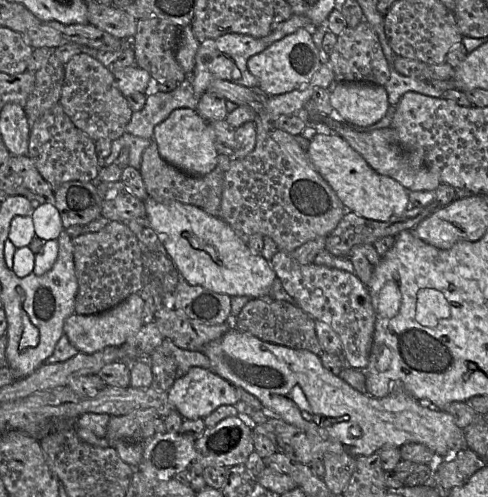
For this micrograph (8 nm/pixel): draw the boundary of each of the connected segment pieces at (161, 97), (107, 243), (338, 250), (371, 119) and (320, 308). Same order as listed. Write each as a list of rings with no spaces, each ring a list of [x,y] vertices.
[[[179,83],[171,92],[162,92],[152,86],[146,97],[144,107],[132,113],[126,132],[148,140],[153,139],[155,126],[166,120],[174,110],[196,110],[199,103],[199,97],[186,83]]]
[[[108,222],[98,232],[81,234],[72,239],[78,293],[76,296],[75,313],[79,315],[94,315],[106,312],[128,299],[131,295],[140,293],[144,285],[144,266],[142,260],[142,244],[125,223]]]
[[[435,201],[427,206],[410,206],[403,214],[387,221],[370,220],[346,211],[335,229],[326,237],[325,249],[337,257],[348,257],[357,245],[371,244],[386,237],[396,237],[413,229],[432,214],[443,208]]]
[[[347,82],[335,83],[327,89],[330,89],[330,102],[339,114],[338,117],[350,126],[371,126],[381,120],[390,107],[388,94],[384,86]]]
[[[278,250],[269,263],[282,288],[295,300],[295,303],[313,319],[328,324],[339,335],[345,367],[365,369],[369,363],[376,321],[376,311],[366,285],[354,273],[315,263],[302,265],[290,253],[283,250]]]

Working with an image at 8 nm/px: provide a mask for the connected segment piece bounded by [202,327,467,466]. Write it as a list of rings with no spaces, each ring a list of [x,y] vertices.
[[[233,327],[226,332],[222,337],[208,343],[202,352],[209,358],[211,363],[211,370],[213,370],[220,377],[224,378],[235,387],[241,387],[250,394],[256,396],[263,404],[265,409],[272,415],[296,428],[296,433],[292,437],[292,447],[294,449],[294,457],[301,463],[309,464],[316,460],[322,459],[326,453],[347,453],[355,458],[359,456],[367,456],[373,453],[379,452],[379,450],[385,446],[401,447],[406,443],[421,443],[430,448],[435,455],[445,458],[451,457],[453,454],[461,449],[467,448],[464,441],[463,430],[460,429],[453,417],[443,410],[432,406],[432,403],[428,400],[419,400],[406,393],[394,393],[386,397],[375,397],[370,394],[359,392],[354,389],[350,384],[341,379],[338,375],[334,375],[328,371],[322,364],[320,356],[307,350],[297,350],[282,345],[277,345],[264,340],[261,340],[251,334],[242,332]]]

